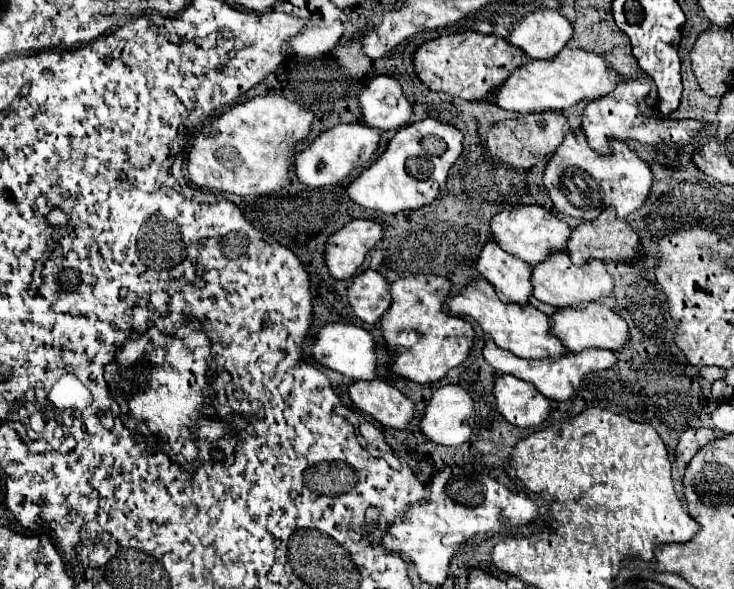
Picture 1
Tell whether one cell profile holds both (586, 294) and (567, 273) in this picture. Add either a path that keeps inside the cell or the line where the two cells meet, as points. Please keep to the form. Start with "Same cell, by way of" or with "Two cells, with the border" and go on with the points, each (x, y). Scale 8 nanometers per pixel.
Same cell, by way of (574, 286)

